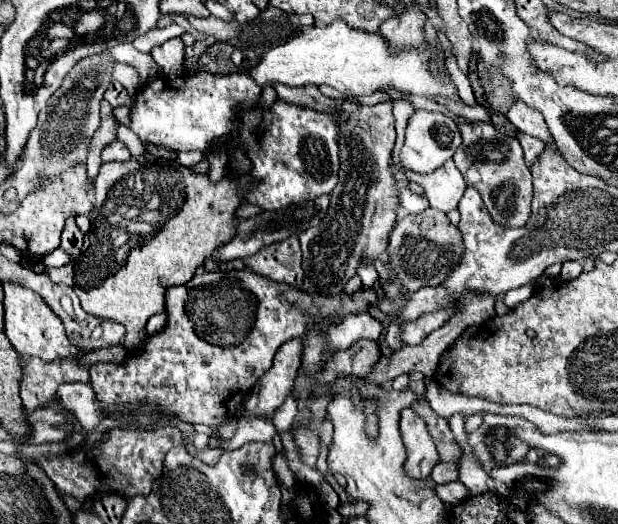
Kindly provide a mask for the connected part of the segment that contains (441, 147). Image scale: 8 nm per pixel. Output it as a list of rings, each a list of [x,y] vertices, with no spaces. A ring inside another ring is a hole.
[[[417,109],[407,121],[405,145],[401,149],[401,163],[411,171],[431,173],[431,171],[435,171],[437,167],[441,167],[445,161],[449,161],[453,157],[459,143],[461,143],[461,135],[459,135],[459,129],[457,129],[457,125],[451,117],[447,117],[443,113]]]

